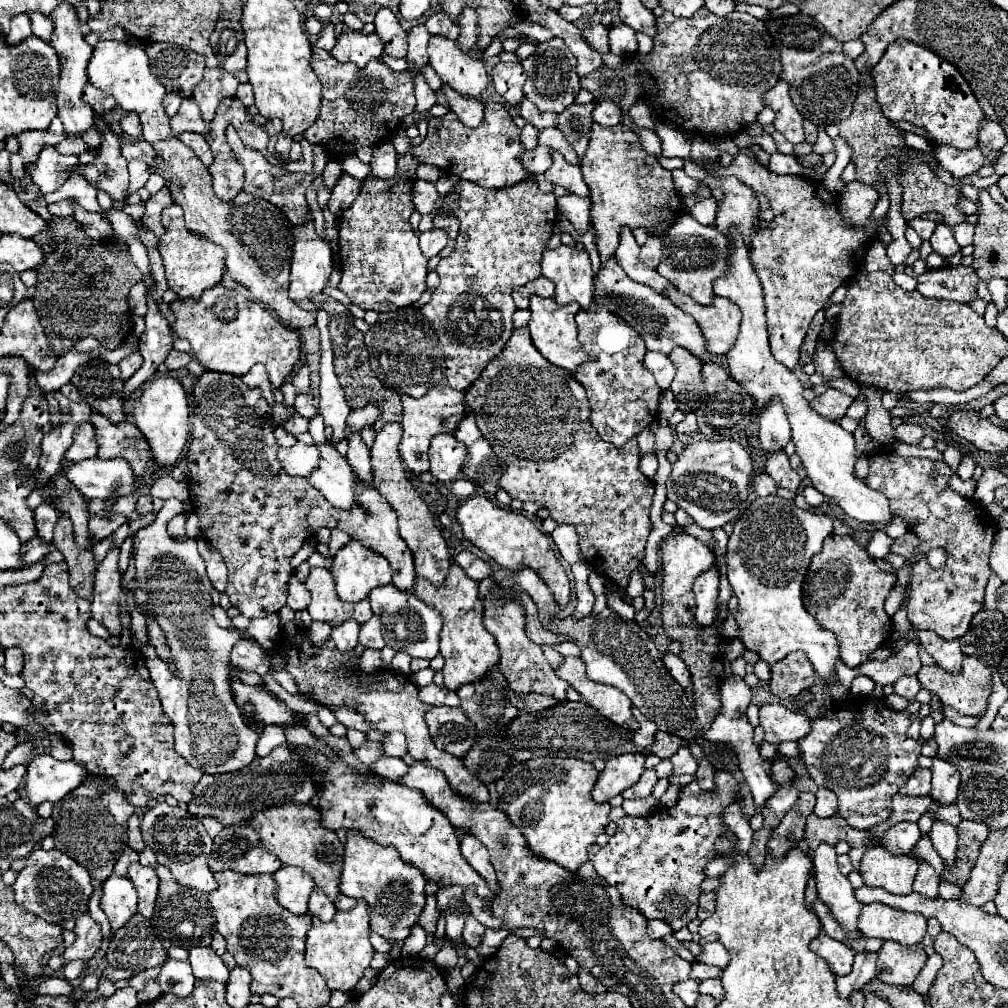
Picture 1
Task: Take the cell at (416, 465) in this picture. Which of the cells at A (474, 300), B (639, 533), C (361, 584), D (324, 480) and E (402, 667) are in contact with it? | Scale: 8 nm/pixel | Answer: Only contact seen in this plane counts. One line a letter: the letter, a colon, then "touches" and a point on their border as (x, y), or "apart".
A: touches (451, 386)
B: touches (464, 402)
C: apart
D: apart
E: apart

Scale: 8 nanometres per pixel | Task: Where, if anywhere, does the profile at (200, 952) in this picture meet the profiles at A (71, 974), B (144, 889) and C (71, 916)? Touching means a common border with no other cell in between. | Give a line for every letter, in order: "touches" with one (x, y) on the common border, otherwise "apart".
A: apart
B: apart
C: apart

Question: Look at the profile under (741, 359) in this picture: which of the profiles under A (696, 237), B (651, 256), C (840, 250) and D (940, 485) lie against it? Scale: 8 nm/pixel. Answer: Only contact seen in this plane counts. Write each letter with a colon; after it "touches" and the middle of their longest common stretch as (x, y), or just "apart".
A: touches (727, 270)
B: apart
C: touches (765, 314)
D: touches (881, 493)

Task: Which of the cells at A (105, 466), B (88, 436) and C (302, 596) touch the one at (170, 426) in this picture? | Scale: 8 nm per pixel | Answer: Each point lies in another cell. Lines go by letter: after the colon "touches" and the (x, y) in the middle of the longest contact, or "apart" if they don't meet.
A: apart
B: apart
C: apart

